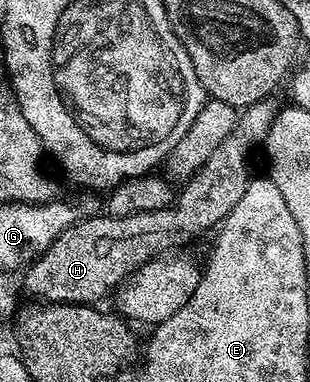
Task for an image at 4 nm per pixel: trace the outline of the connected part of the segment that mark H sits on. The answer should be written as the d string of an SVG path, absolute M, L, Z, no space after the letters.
M265 97L257 104L246 107L239 114L239 123L233 128L229 136L225 136L223 143L218 146L217 152L209 156L205 166L202 166L191 179L182 187L183 190L174 195L171 205L154 210L153 212L141 212L133 216L124 218L113 218L102 216L103 218L87 218L70 226L44 254L39 255L34 262L26 267L27 290L32 294L32 299L43 302L73 302L76 304L95 304L98 298L103 298L112 293L120 284L127 281L140 266L146 262L160 256L170 255L178 246L187 246L198 234L203 234L206 230L214 231L237 208L237 200L245 196L247 183L251 181L252 171L247 171L247 161L251 158L251 153L255 150L255 145L266 143L269 128L273 128L275 115L279 113L280 103L271 102L270 97Z

